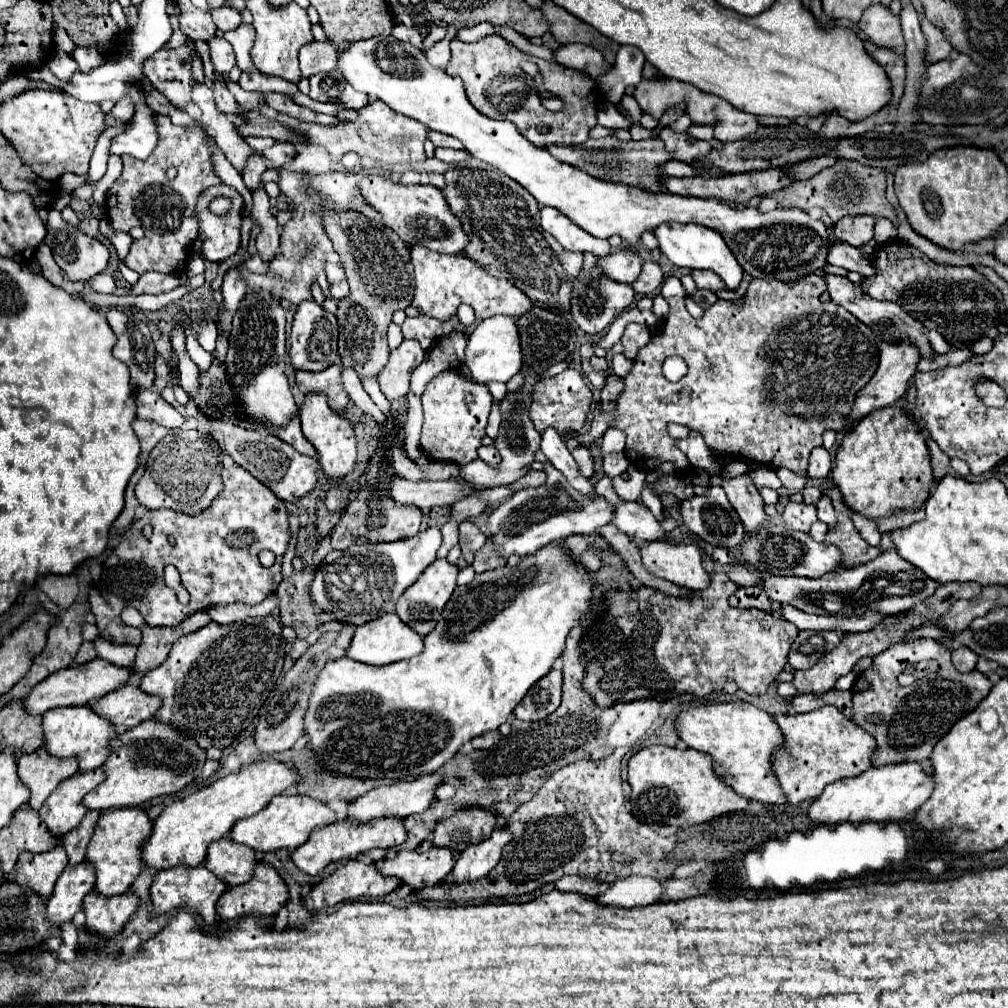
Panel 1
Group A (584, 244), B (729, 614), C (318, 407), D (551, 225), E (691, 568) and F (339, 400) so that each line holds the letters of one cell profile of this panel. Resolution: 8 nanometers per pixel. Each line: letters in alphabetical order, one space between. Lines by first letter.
A D
B
C
E
F

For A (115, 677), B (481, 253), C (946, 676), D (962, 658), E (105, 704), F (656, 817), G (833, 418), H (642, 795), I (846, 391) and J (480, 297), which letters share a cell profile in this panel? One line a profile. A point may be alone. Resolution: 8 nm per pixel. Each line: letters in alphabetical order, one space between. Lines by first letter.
A
B
C
D
E
F H
G I
J

